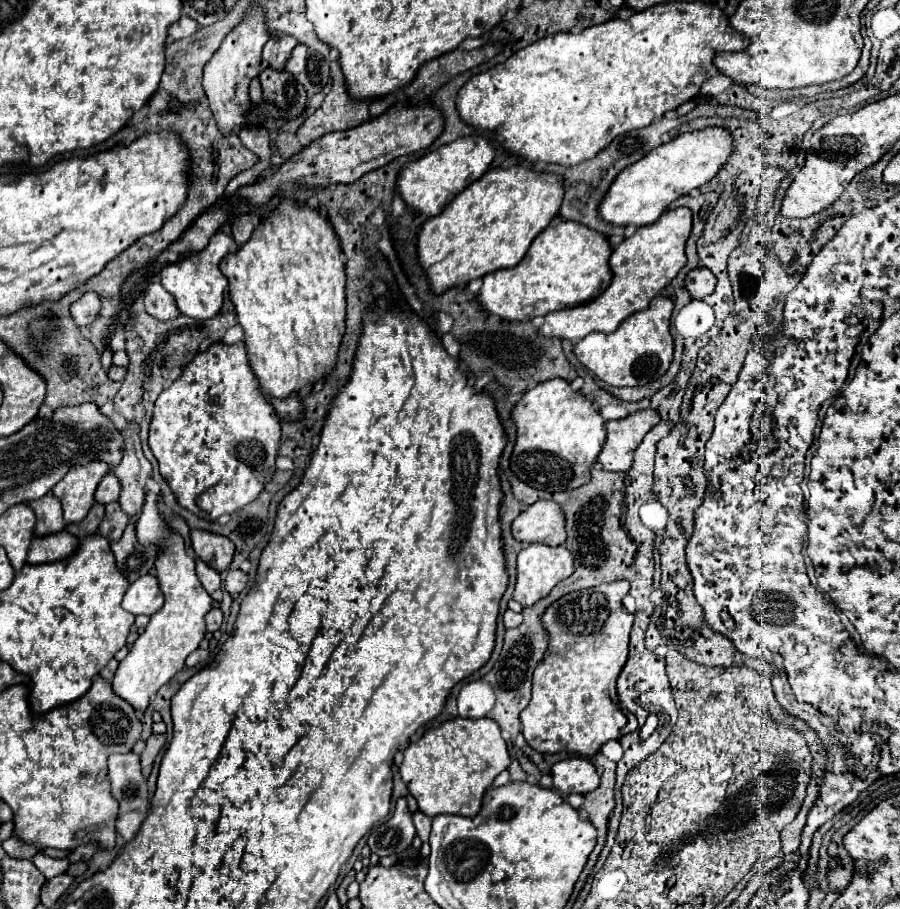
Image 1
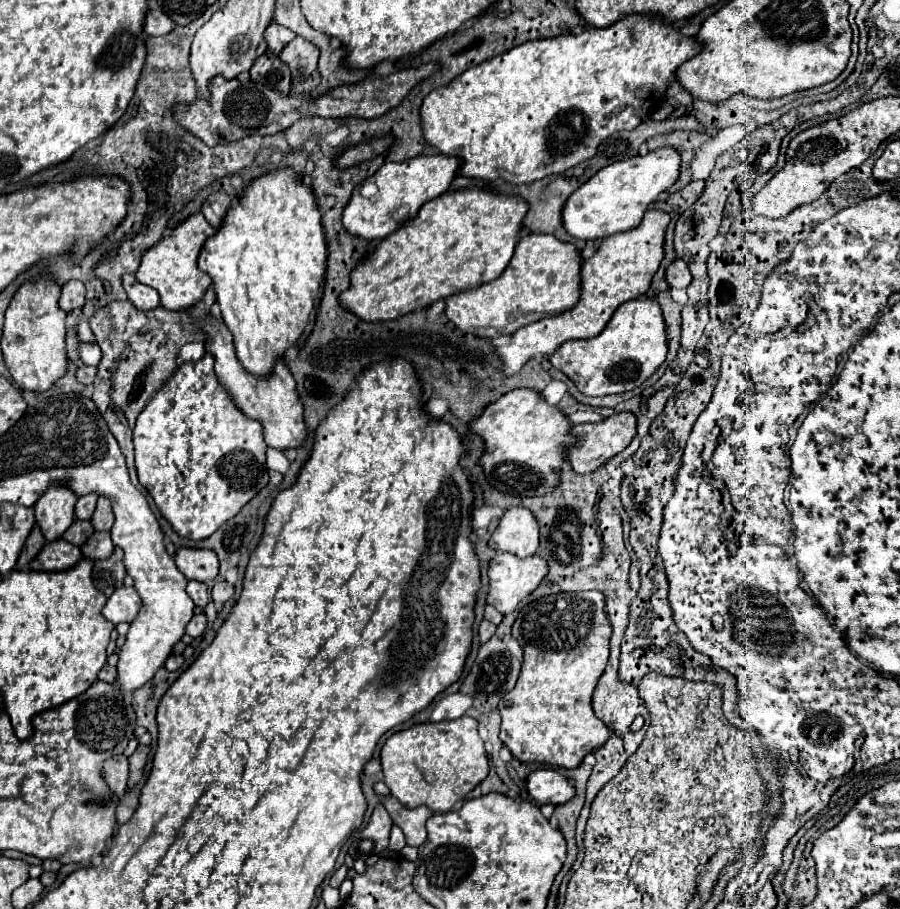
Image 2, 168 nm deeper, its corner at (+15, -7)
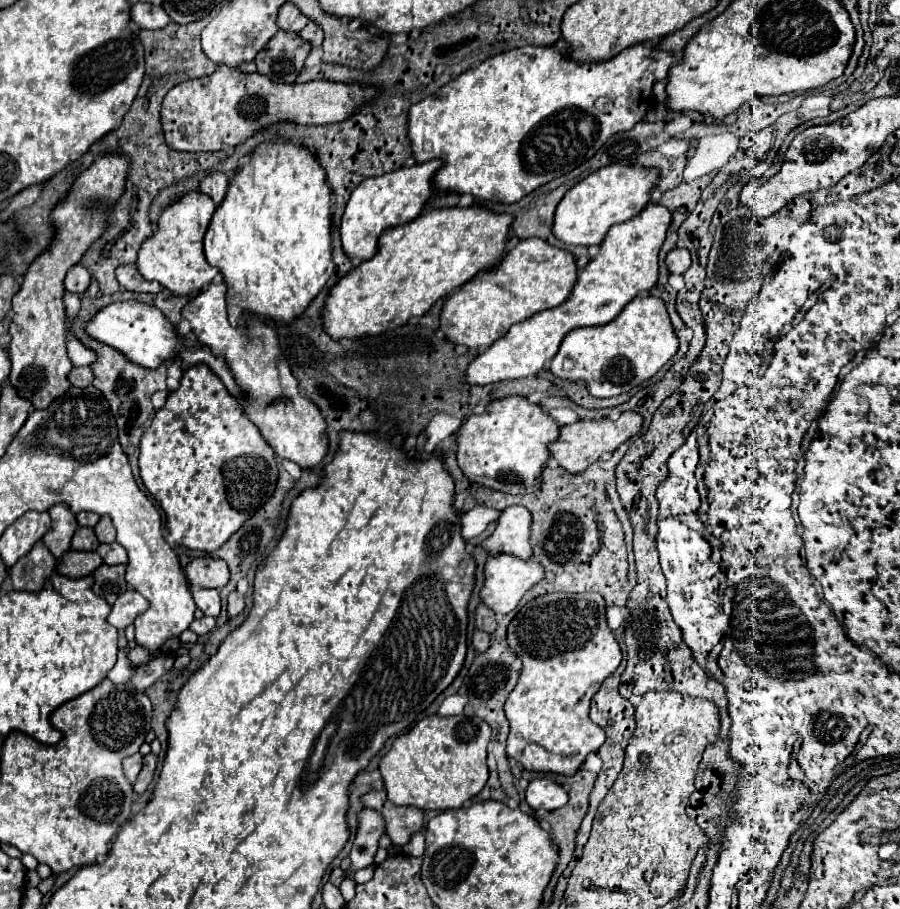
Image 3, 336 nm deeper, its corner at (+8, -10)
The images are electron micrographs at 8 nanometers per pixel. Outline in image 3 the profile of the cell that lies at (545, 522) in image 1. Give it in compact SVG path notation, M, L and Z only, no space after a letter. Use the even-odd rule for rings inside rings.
M508 506L500 518L494 534L482 542L482 546L492 554L512 554L522 560L532 558L530 546L532 514L524 506Z

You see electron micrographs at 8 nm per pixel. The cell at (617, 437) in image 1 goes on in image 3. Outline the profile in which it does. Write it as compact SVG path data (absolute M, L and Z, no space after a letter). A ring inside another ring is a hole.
M622 412L622 416L616 422L612 422L608 418L580 420L576 424L562 426L558 440L552 442L552 446L548 450L550 450L552 458L558 460L560 466L568 468L572 474L578 474L578 472L584 472L588 466L592 466L596 460L600 460L600 456L604 452L614 452L628 438L636 436L640 432L640 428L642 428L642 418L638 412Z

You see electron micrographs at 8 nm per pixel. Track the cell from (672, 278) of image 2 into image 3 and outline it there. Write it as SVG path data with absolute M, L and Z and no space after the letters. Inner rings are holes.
M676 248L666 256L666 266L672 274L684 274L690 268L690 254L686 248Z

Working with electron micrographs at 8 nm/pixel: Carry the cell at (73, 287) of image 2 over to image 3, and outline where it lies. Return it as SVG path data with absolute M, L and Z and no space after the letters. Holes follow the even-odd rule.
M78 264L66 274L66 290L80 296L80 294L84 294L88 290L90 280L92 280L92 276L88 274L88 270L82 270L82 266Z

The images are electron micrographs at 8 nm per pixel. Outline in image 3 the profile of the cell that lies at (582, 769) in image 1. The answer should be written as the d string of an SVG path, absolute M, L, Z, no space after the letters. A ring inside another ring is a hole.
M536 778L530 782L526 788L526 802L538 810L556 810L566 806L568 802L568 792L552 778Z

